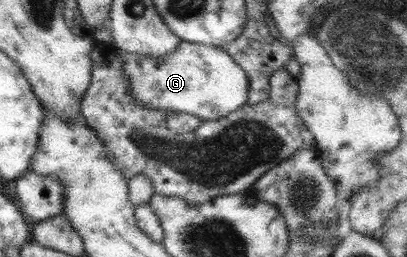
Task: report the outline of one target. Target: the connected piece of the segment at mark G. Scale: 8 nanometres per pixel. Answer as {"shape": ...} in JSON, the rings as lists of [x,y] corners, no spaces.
{"shape":[[[182,42],[179,47],[163,57],[141,57],[130,53],[120,53],[114,50],[121,58],[124,75],[128,77],[127,85],[131,90],[131,97],[140,105],[148,109],[166,113],[188,113],[201,121],[216,121],[237,112],[242,105],[248,102],[249,77],[244,68],[237,65],[234,59],[222,49],[212,45]]]}

